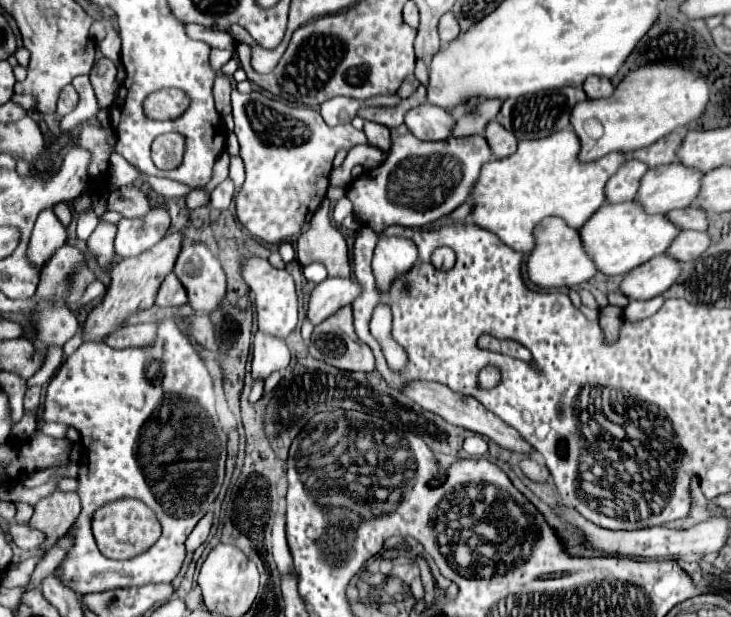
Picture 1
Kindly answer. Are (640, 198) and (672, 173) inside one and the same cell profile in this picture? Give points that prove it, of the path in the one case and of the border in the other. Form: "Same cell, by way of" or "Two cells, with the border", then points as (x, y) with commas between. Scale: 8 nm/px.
Same cell, by way of (643, 195)

